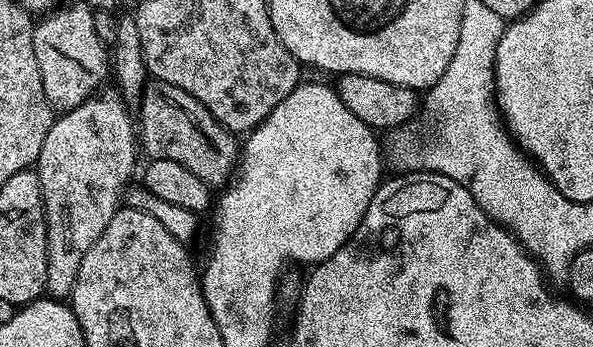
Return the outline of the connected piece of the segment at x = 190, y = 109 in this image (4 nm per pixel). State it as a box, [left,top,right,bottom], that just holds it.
[138,81,238,181]

